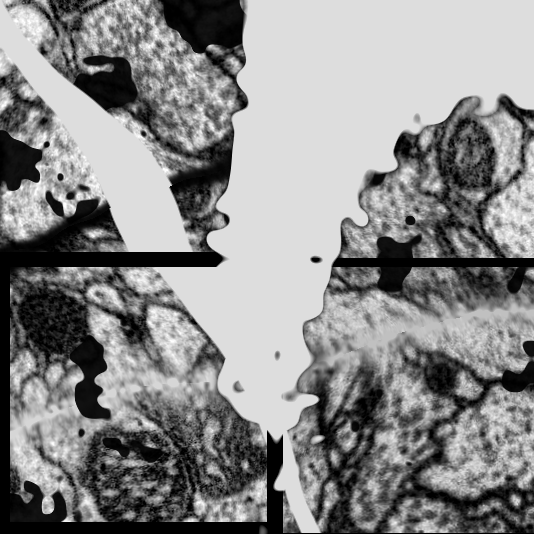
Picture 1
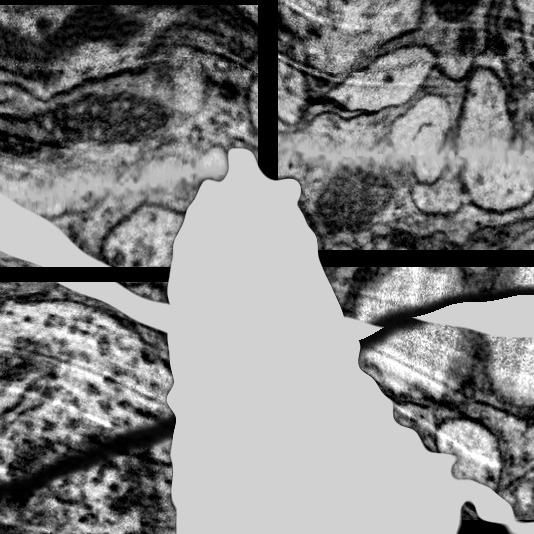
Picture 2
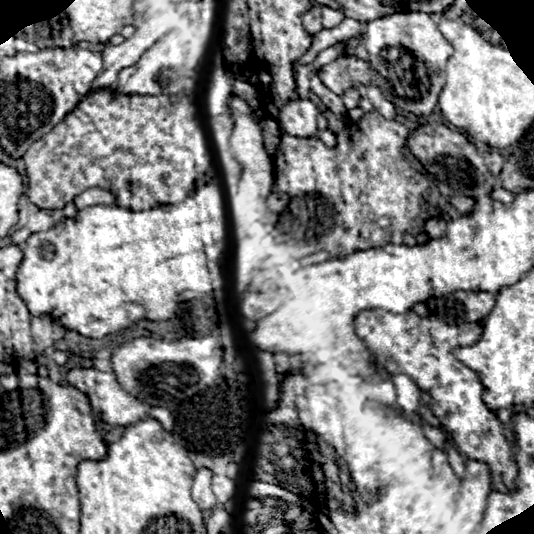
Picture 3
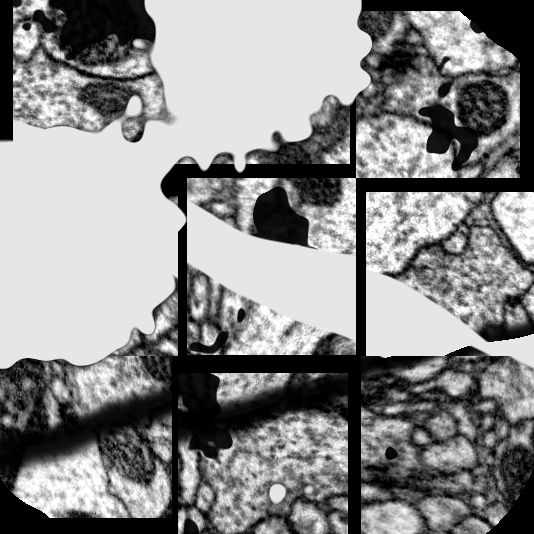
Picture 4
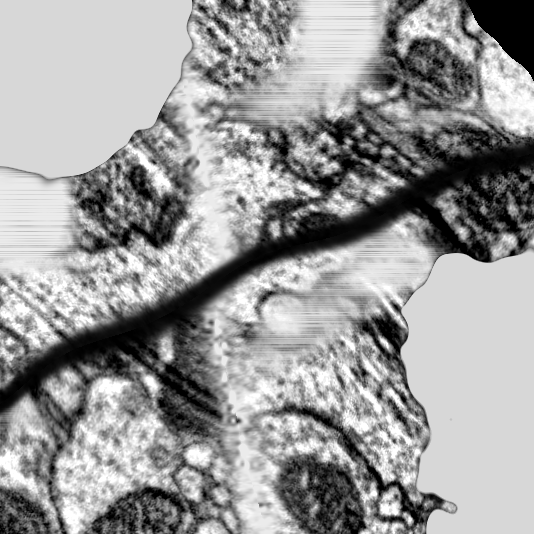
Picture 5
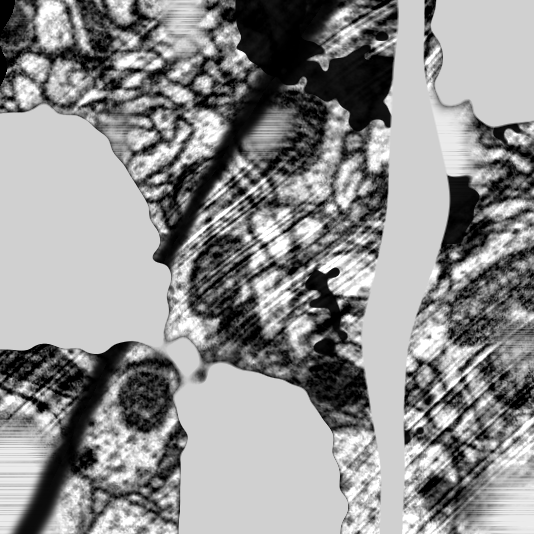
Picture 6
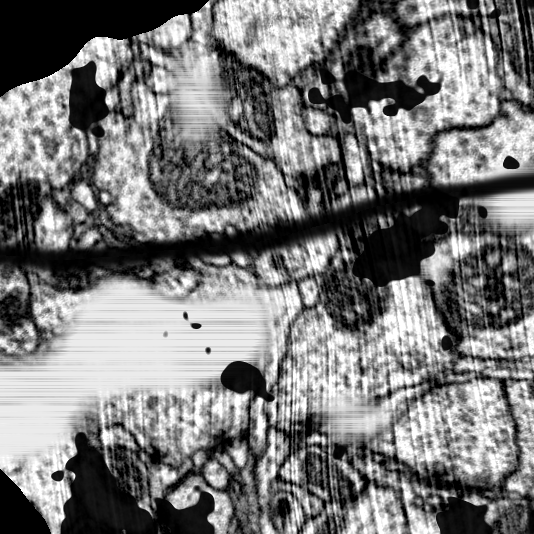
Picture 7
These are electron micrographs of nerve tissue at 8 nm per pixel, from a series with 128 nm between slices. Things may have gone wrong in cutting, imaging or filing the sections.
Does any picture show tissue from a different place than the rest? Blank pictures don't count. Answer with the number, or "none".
2

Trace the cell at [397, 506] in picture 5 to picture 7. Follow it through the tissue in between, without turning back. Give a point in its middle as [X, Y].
[170, 30]

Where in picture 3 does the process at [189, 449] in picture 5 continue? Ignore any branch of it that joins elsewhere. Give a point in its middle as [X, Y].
[223, 486]

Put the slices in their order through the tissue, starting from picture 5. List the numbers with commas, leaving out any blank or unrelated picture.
5, 4, 3, 1, 6, 7

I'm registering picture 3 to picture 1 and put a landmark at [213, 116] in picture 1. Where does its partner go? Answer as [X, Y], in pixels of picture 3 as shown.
[189, 149]

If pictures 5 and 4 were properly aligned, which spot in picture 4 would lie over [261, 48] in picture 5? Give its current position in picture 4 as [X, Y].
[264, 462]

